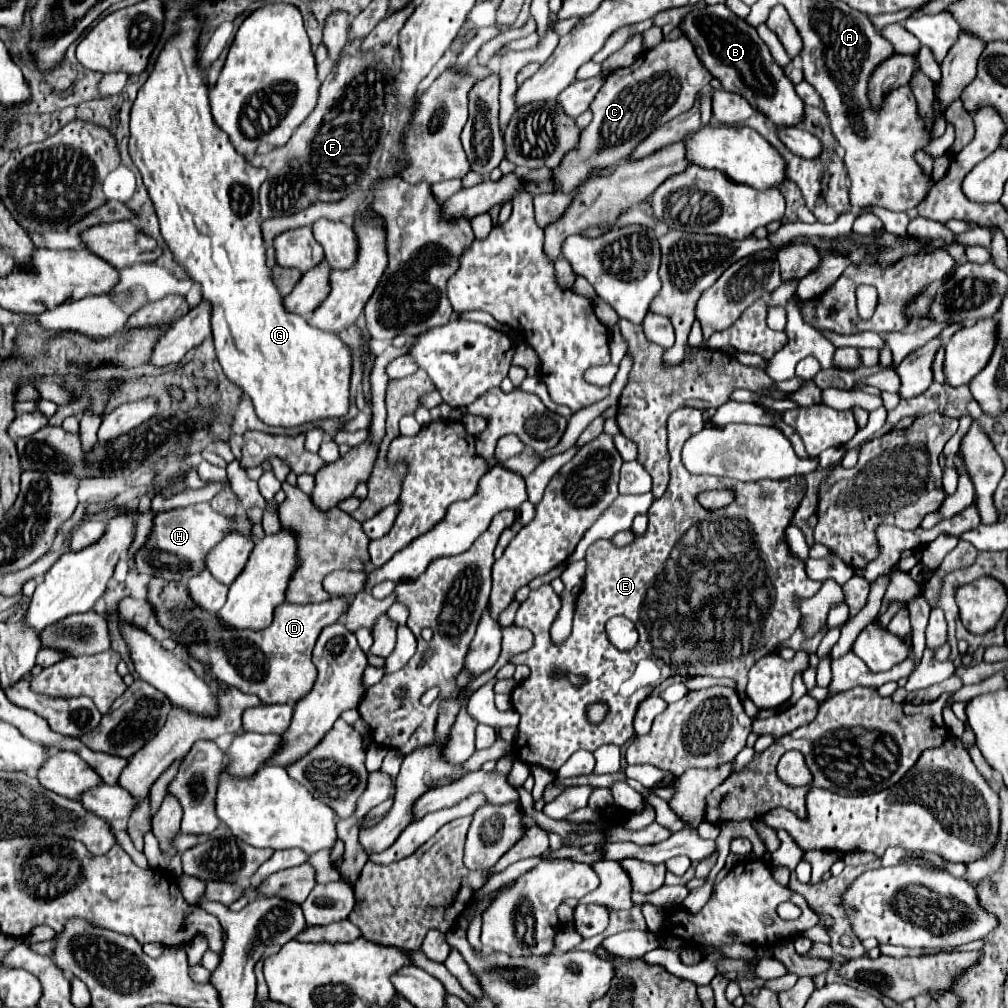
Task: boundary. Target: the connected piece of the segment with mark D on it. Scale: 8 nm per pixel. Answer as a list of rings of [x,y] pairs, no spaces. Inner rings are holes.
[[[151,578],[149,586],[149,604],[157,622],[165,626],[177,638],[185,638],[185,648],[197,662],[211,668],[211,672],[239,688],[241,692],[259,696],[265,704],[285,704],[297,702],[305,696],[315,682],[315,666],[311,662],[311,652],[317,640],[317,634],[337,622],[347,614],[351,606],[349,596],[331,596],[321,604],[291,604],[283,602],[275,610],[273,624],[265,630],[233,630],[217,618],[217,614],[207,614],[189,598],[189,590],[183,582],[165,582],[163,578]]]

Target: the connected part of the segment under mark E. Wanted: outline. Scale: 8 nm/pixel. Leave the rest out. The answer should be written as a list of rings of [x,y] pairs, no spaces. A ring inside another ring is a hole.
[[[681,408],[669,416],[667,430],[671,454],[671,482],[663,498],[655,500],[647,512],[647,534],[643,538],[635,538],[633,544],[623,548],[613,546],[609,540],[597,540],[587,548],[587,574],[583,580],[583,590],[577,596],[573,632],[561,646],[555,646],[549,638],[549,626],[561,608],[561,598],[555,594],[551,584],[543,584],[541,588],[533,590],[517,610],[515,624],[529,628],[535,636],[533,648],[523,654],[517,654],[511,660],[513,664],[527,664],[531,668],[529,678],[519,682],[511,694],[513,708],[521,714],[519,732],[513,742],[513,752],[519,752],[515,754],[515,758],[519,758],[521,762],[557,772],[567,762],[567,758],[581,748],[597,750],[607,742],[625,742],[633,734],[633,718],[639,702],[645,700],[653,688],[645,686],[623,698],[619,696],[619,686],[633,676],[637,662],[643,658],[651,658],[657,662],[657,666],[661,668],[661,680],[675,674],[727,676],[737,682],[739,692],[745,696],[747,670],[753,666],[753,662],[757,662],[757,658],[771,654],[775,646],[779,646],[795,632],[801,620],[801,610],[797,602],[815,596],[821,588],[821,582],[813,582],[807,578],[805,564],[789,554],[783,536],[783,530],[787,528],[805,492],[803,478],[791,476],[785,480],[731,484],[731,480],[719,476],[695,476],[687,472],[687,468],[683,468],[681,464],[681,448],[685,440],[697,434],[703,426],[705,416],[701,410],[695,408]],[[705,490],[733,490],[735,500],[725,508],[705,510],[697,500],[697,496]],[[689,532],[697,532],[697,538],[691,540],[689,536],[689,540],[685,540]],[[693,592],[711,592],[711,600],[707,604],[693,602]],[[613,616],[625,616],[635,624],[639,632],[639,642],[635,648],[621,652],[609,642],[605,634],[605,624]],[[561,672],[585,674],[589,682],[577,690],[571,686],[565,674],[561,676]],[[597,700],[609,704],[609,714],[603,724],[591,726],[585,718],[585,706]]]

